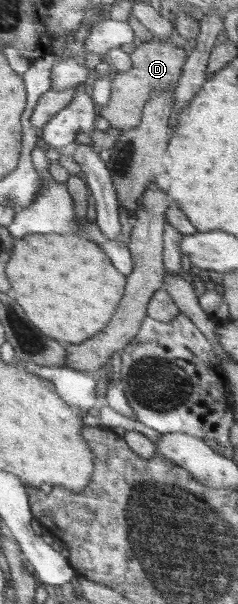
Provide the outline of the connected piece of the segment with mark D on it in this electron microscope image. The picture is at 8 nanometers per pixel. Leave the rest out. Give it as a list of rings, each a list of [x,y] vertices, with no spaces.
[[[156,37],[147,42],[137,42],[129,56],[132,67],[128,71],[117,71],[111,79],[110,100],[98,110],[98,117],[104,117],[109,121],[110,127],[122,131],[131,130],[140,124],[144,105],[150,101],[152,93],[176,89],[188,60],[186,51],[179,48],[178,40],[161,40]]]

